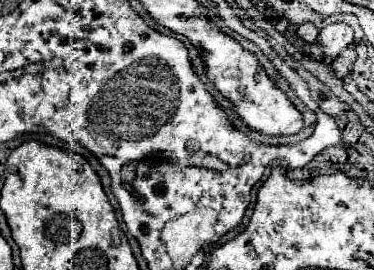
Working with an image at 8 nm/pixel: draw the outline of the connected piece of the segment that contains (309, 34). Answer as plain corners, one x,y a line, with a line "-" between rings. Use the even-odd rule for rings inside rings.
310,22
300,24
298,30
296,30
296,34
298,34
302,40
306,40
306,42
316,42
316,38
318,38
318,30
316,30
316,26
310,24

